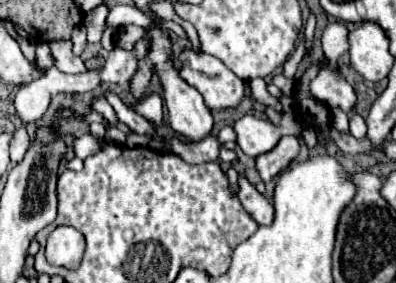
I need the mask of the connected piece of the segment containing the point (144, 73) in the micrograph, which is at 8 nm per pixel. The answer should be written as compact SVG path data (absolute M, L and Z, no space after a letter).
M144 59L138 61L138 71L136 75L132 77L130 81L130 91L136 99L142 99L148 95L148 87L150 87L150 81L152 81L152 73L148 69L148 65L144 65Z

